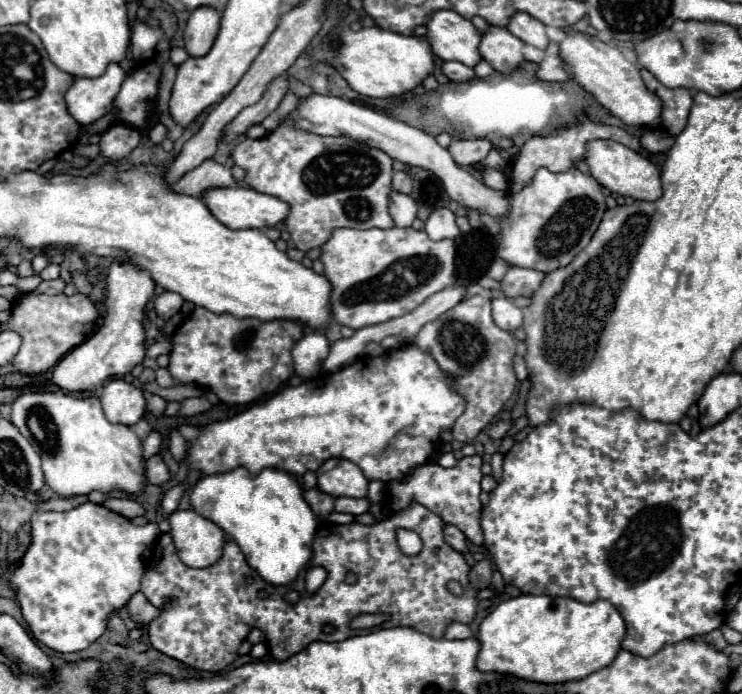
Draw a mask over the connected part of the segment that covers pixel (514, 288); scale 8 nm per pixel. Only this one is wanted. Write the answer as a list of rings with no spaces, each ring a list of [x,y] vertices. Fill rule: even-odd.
[[[508,268],[504,278],[500,280],[500,290],[504,296],[514,298],[514,296],[532,296],[532,292],[542,284],[544,274],[530,270],[530,268]]]

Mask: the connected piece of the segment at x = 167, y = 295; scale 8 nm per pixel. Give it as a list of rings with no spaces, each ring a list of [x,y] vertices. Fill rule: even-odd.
[[[162,292],[162,294],[156,298],[154,308],[156,308],[156,312],[158,312],[160,318],[168,320],[170,316],[174,316],[174,314],[180,310],[182,302],[184,302],[184,300],[182,300],[180,294],[176,294],[176,292]]]

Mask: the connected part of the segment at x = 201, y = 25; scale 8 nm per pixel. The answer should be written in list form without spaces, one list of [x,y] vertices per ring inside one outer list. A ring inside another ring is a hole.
[[[198,6],[192,10],[186,30],[184,42],[190,56],[204,56],[208,48],[212,48],[212,40],[216,40],[216,32],[220,26],[220,12],[214,6]]]

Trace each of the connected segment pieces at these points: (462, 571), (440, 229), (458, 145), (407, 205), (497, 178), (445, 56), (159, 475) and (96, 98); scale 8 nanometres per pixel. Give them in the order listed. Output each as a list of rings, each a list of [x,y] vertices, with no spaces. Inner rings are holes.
[[[412,502],[406,510],[400,510],[400,512],[396,512],[396,514],[392,514],[390,518],[386,518],[386,520],[382,520],[382,522],[376,522],[376,524],[360,524],[360,522],[352,522],[352,524],[346,524],[346,526],[338,526],[338,524],[326,524],[326,526],[322,526],[320,528],[320,532],[316,534],[316,538],[314,538],[314,546],[312,546],[312,552],[314,552],[314,556],[312,556],[312,560],[310,560],[310,564],[300,572],[300,576],[292,582],[292,584],[286,584],[286,586],[272,586],[272,584],[268,584],[268,582],[264,582],[248,564],[246,564],[246,560],[244,560],[244,554],[240,552],[240,548],[238,548],[238,544],[234,542],[234,540],[228,540],[226,544],[224,544],[224,550],[222,550],[222,558],[216,562],[216,564],[212,564],[212,566],[208,566],[208,568],[190,568],[190,566],[186,566],[178,556],[176,556],[176,548],[174,548],[174,544],[172,544],[172,536],[170,534],[162,534],[158,540],[156,540],[156,544],[154,544],[154,554],[152,554],[152,562],[150,562],[150,566],[148,566],[148,570],[146,570],[146,574],[142,576],[142,592],[144,592],[144,596],[152,602],[152,606],[156,606],[158,610],[160,610],[160,614],[158,614],[158,618],[154,618],[150,624],[148,624],[148,636],[150,636],[150,644],[156,648],[156,650],[160,650],[160,652],[164,652],[166,656],[172,656],[172,658],[176,658],[176,660],[180,660],[180,662],[184,662],[184,664],[188,664],[188,666],[192,666],[192,668],[196,668],[196,670],[208,670],[208,672],[220,672],[220,670],[224,670],[226,666],[230,666],[230,658],[236,658],[238,656],[238,646],[242,644],[242,640],[248,636],[248,632],[252,630],[252,628],[260,628],[264,634],[266,634],[266,640],[268,640],[268,648],[270,648],[270,654],[276,658],[276,660],[286,660],[286,658],[290,658],[290,656],[294,656],[294,654],[298,654],[300,650],[304,650],[308,644],[312,644],[312,642],[338,642],[338,640],[346,640],[346,638],[350,638],[350,636],[358,636],[358,634],[370,634],[372,630],[378,630],[378,628],[394,628],[394,626],[408,626],[408,628],[414,628],[414,630],[418,630],[418,632],[422,632],[422,634],[428,634],[428,636],[434,636],[434,638],[440,638],[440,636],[444,636],[444,630],[446,630],[446,626],[450,624],[450,622],[462,622],[462,624],[470,624],[472,620],[474,620],[474,614],[476,614],[476,604],[478,604],[478,600],[476,600],[476,590],[468,584],[468,570],[470,570],[470,566],[466,564],[466,560],[462,558],[462,554],[460,552],[456,552],[452,546],[448,546],[446,542],[444,542],[444,534],[442,534],[442,528],[444,528],[444,522],[442,522],[442,518],[440,516],[436,516],[434,512],[430,512],[428,508],[424,508],[422,504],[418,504],[418,502]],[[396,528],[406,528],[406,530],[414,530],[420,538],[422,538],[422,552],[420,554],[416,554],[416,556],[406,556],[406,554],[402,554],[398,548],[396,548]],[[314,566],[322,566],[322,568],[326,568],[326,572],[328,572],[328,578],[326,578],[326,582],[320,586],[320,590],[314,594],[314,596],[308,596],[306,594],[306,590],[304,590],[304,576],[306,576],[306,572],[308,572],[308,568],[314,568]],[[346,572],[354,572],[356,574],[356,584],[346,584],[344,582],[344,578],[346,578]],[[448,582],[458,582],[460,586],[462,586],[462,594],[460,596],[454,596],[454,594],[450,594],[448,592]],[[292,590],[296,590],[298,594],[300,594],[300,600],[296,602],[296,604],[288,604],[286,600],[284,600],[284,596],[288,594],[288,592],[292,592]],[[166,598],[172,598],[172,604],[168,606],[168,608],[164,608],[164,602],[166,602]],[[378,612],[382,612],[382,614],[386,614],[386,622],[384,624],[380,624],[380,626],[376,626],[376,628],[368,628],[368,630],[352,630],[350,628],[350,622],[356,618],[356,616],[360,616],[360,614],[378,614]],[[324,624],[332,624],[332,626],[336,626],[336,630],[332,632],[332,634],[324,634],[322,632],[322,626]]]
[[[438,208],[430,214],[426,220],[426,234],[432,240],[444,240],[444,238],[456,238],[460,236],[460,230],[456,226],[456,216],[448,208]]]
[[[452,138],[452,144],[450,144],[448,152],[452,154],[452,158],[458,166],[478,166],[488,156],[490,148],[492,148],[492,144],[488,140]]]
[[[392,192],[390,216],[396,228],[412,226],[412,222],[416,220],[416,202],[410,196],[400,196],[398,192]]]
[[[484,168],[482,170],[482,180],[492,190],[508,190],[508,182],[506,182],[506,178],[504,178],[504,174],[500,170]]]
[[[436,10],[430,14],[426,40],[440,60],[458,60],[470,68],[480,62],[480,32],[454,10]]]
[[[152,456],[146,460],[146,482],[148,484],[160,486],[160,484],[168,482],[168,478],[170,478],[170,472],[168,472],[168,468],[160,456]]]
[[[108,64],[106,72],[98,78],[76,78],[66,92],[70,114],[82,124],[92,124],[112,110],[114,98],[120,92],[126,72],[120,64]]]

